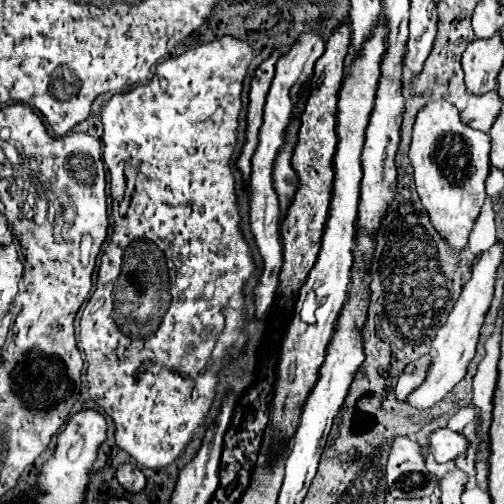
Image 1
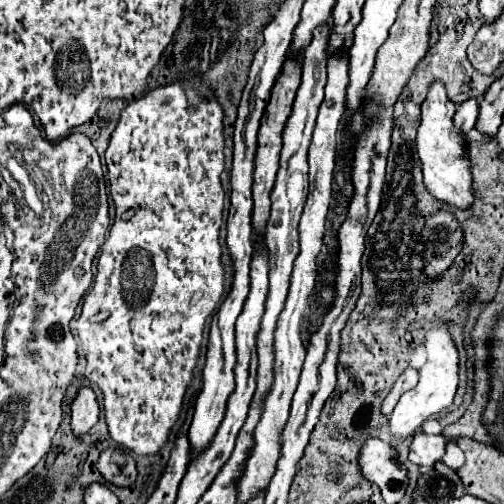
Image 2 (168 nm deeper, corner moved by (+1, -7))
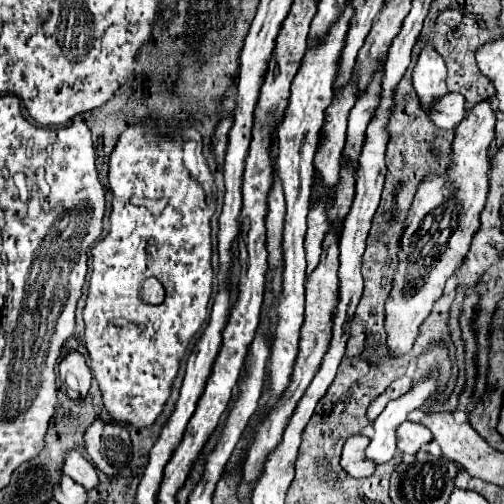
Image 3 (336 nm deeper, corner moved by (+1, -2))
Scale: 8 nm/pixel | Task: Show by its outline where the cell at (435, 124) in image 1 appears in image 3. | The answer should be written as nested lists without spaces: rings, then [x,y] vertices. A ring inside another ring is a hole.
[[[423,47],[413,67],[413,89],[417,91],[421,105],[427,109],[435,101],[435,97],[447,93],[445,85],[445,61],[433,47]]]

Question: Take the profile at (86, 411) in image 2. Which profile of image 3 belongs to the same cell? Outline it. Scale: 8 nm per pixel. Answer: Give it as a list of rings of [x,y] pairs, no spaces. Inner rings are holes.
[[[67,351],[63,361],[59,363],[59,377],[63,381],[65,393],[73,399],[83,397],[89,393],[91,385],[91,371],[85,363],[85,357],[79,351]]]

